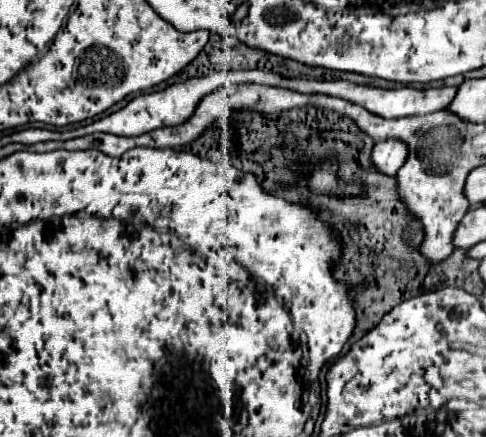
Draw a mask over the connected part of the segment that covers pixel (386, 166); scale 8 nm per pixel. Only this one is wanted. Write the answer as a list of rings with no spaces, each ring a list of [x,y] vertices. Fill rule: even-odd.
[[[386,138],[374,146],[372,164],[384,174],[396,174],[402,162],[406,162],[406,154],[406,142],[398,142],[398,138]]]

